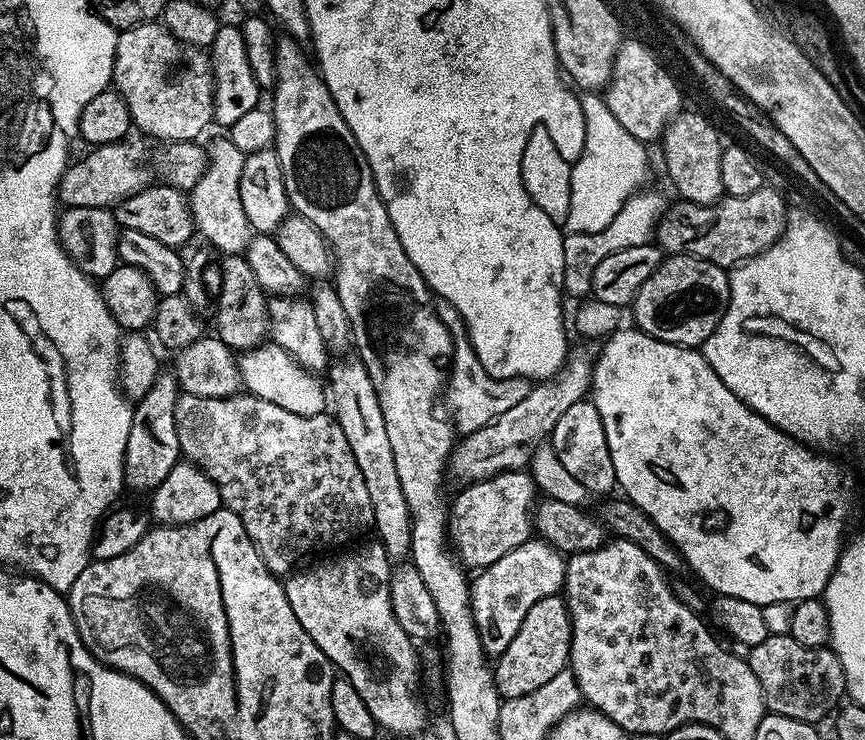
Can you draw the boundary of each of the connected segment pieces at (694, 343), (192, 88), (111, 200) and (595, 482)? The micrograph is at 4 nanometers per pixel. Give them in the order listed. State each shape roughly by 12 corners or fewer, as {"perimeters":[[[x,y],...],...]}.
{"perimeters":[[[665,255],[630,305],[635,327],[699,349],[728,308],[725,269]],[[163,23],[116,38],[112,84],[137,129],[196,140],[212,62]],[[138,141],[97,144],[62,174],[64,208],[115,209],[149,187]],[[591,399],[558,418],[558,462],[590,494],[617,487]]]}

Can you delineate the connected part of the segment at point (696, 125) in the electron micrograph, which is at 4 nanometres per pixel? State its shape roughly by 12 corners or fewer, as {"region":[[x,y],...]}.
{"region":[[681,111],[664,126],[664,168],[680,200],[725,195],[716,128]]}

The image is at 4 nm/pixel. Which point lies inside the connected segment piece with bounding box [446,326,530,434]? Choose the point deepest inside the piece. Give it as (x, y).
(476, 398)

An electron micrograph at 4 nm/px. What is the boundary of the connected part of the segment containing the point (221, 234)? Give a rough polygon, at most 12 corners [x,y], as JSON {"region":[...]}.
{"region":[[224,134],[190,189],[196,232],[224,256],[254,233],[242,210],[245,154]]}

